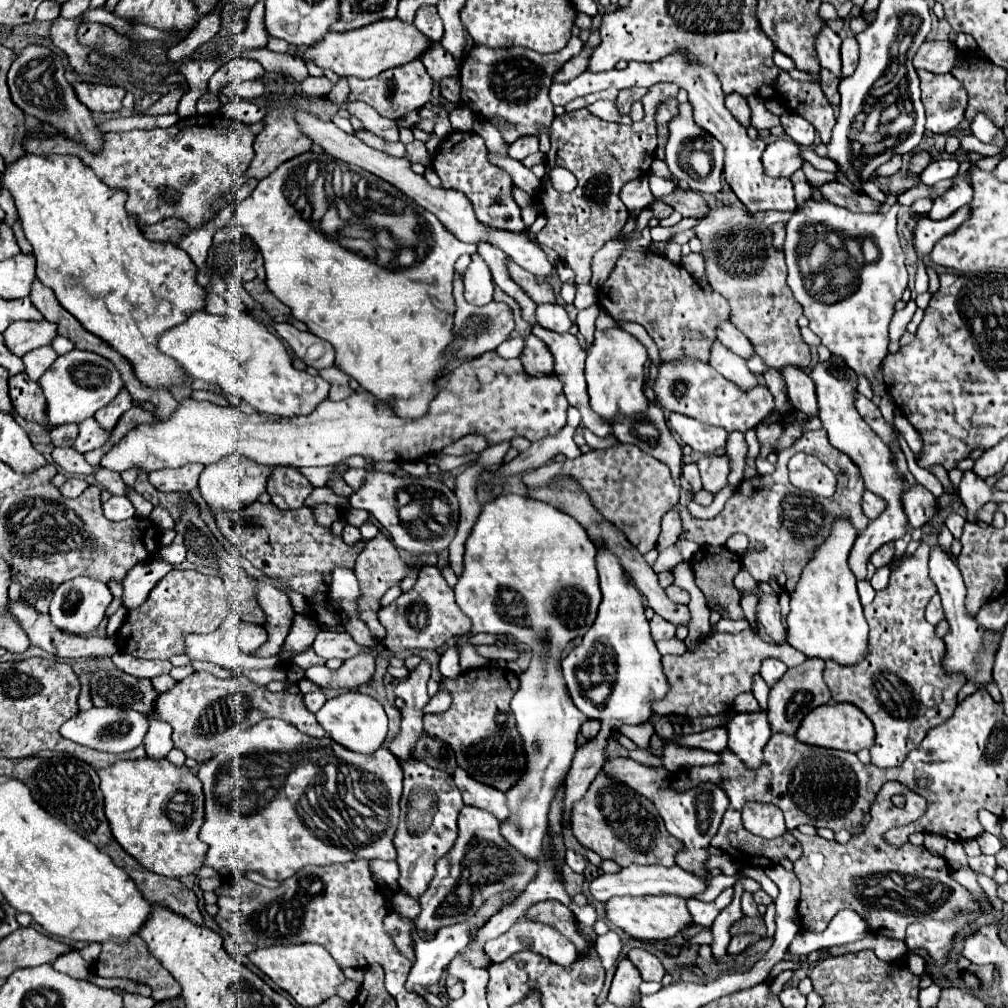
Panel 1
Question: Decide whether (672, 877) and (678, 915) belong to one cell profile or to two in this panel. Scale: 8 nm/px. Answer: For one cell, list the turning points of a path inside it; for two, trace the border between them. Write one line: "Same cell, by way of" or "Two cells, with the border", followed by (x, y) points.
Two cells, with the border (605, 903), (608, 900), (610, 900), (610, 898), (625, 895), (637, 897), (647, 895), (676, 895), (687, 899)

